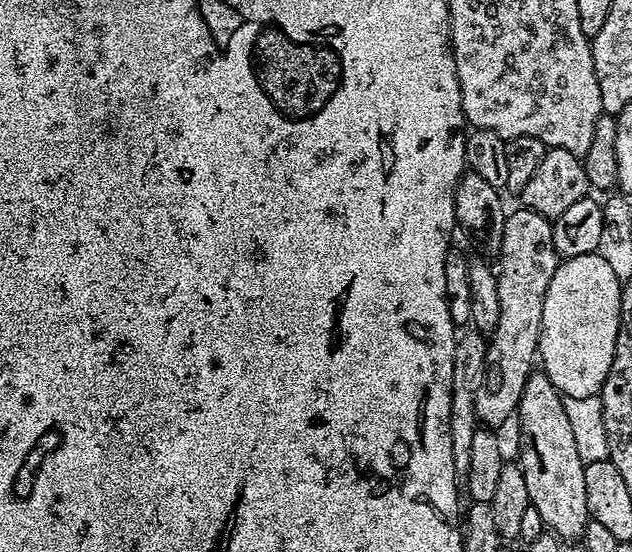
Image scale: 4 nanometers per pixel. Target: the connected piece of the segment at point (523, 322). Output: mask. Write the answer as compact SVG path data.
M519 206L504 221L502 250L496 256L496 274L500 293L500 321L489 336L486 348L486 376L480 393L476 393L474 412L479 424L490 429L498 426L518 410L524 385L535 370L539 358L538 342L544 317L544 297L560 262L553 244L553 222L532 209Z

